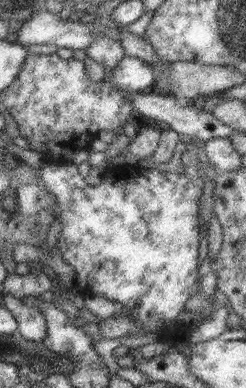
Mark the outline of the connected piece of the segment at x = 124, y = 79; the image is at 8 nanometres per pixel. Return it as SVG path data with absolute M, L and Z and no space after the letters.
M124 55L120 63L112 69L109 83L122 91L149 91L150 87L154 84L153 70L144 61Z

